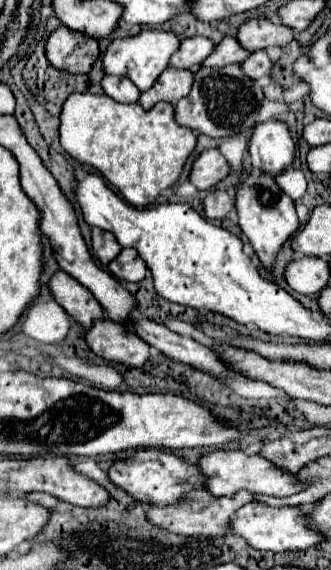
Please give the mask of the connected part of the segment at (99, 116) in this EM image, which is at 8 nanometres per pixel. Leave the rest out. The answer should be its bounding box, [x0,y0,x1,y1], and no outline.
[59,93,197,207]

